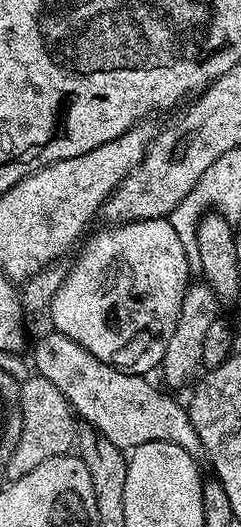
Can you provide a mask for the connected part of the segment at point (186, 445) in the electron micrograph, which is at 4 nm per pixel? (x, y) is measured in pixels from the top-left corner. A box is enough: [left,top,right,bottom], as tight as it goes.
[30,332,208,463]

